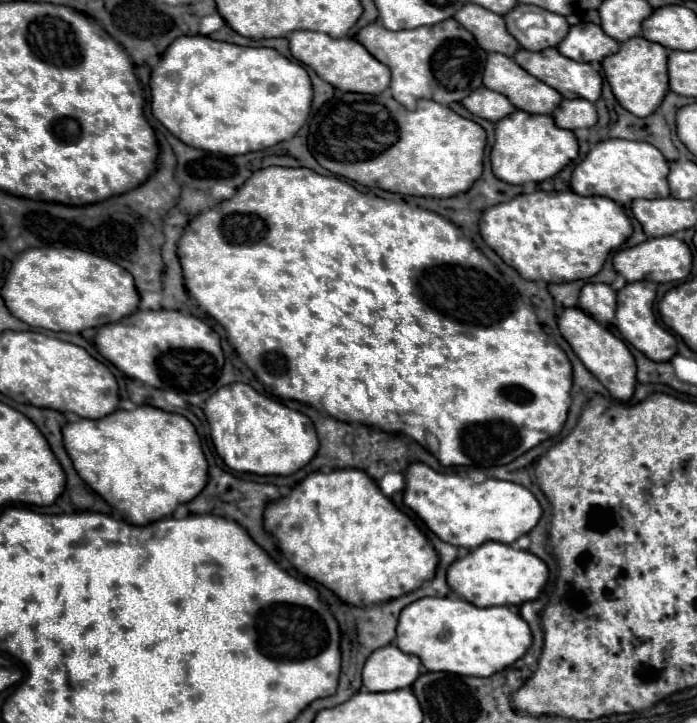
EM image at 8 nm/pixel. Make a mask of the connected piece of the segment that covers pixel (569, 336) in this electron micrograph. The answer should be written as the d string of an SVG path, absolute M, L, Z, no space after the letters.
M567 308L557 320L561 334L571 344L573 352L581 358L581 362L587 366L589 372L593 372L599 382L609 390L609 394L621 402L629 402L633 398L635 386L637 386L637 366L635 358L625 346L621 338L611 334L605 326L601 326L597 320L593 320L589 314L585 314L579 308Z

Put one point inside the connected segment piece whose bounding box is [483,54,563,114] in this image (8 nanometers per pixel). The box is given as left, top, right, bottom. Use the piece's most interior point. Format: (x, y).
(502, 74)

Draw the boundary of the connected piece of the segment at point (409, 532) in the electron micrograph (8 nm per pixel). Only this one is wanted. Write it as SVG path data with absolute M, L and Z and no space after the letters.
M357 468L333 470L329 474L323 474L323 472L309 474L303 482L299 482L291 490L289 496L283 496L283 498L275 500L273 504L269 504L269 508L265 510L265 528L277 538L281 552L285 554L285 558L291 562L292 566L302 574L303 582L309 584L307 580L313 580L328 589L337 598L341 598L343 602L353 604L353 606L369 606L369 604L385 602L385 600L391 600L391 598L399 598L403 594L409 594L409 592L417 590L423 582L427 582L427 580L431 580L435 576L435 568L437 568L437 562L439 562L439 556L437 556L435 548L425 538L425 534L413 524L413 520L407 514L403 514L399 508L395 508L395 504L379 490L379 486L377 486L377 482L373 478L369 478L363 470L357 470Z

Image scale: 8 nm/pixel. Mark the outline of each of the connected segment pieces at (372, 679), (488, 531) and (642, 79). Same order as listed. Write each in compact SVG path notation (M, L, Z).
M395 644L375 650L363 668L363 686L369 692L391 692L411 688L423 672L417 656L401 652Z
M415 462L405 470L405 480L405 506L417 512L431 532L453 546L473 550L489 540L513 544L517 538L529 534L541 518L541 506L537 498L515 482L493 478L475 482L457 474L439 474L421 462Z
M641 36L629 38L621 44L619 52L607 56L603 60L603 70L607 76L607 82L611 84L611 90L619 104L635 114L637 118L651 116L659 104L663 102L665 94L669 92L669 74L667 74L667 48L661 44L649 42Z

